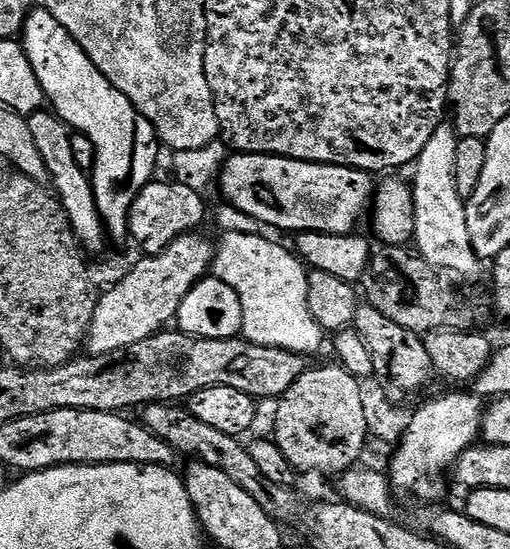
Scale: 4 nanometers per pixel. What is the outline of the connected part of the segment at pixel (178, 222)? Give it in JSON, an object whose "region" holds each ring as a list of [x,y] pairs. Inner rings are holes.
{"region":[[[150,182],[137,194],[132,210],[128,215],[130,239],[140,248],[143,256],[161,254],[177,238],[194,233],[203,220],[203,199],[200,193],[176,182],[157,184]]]}

